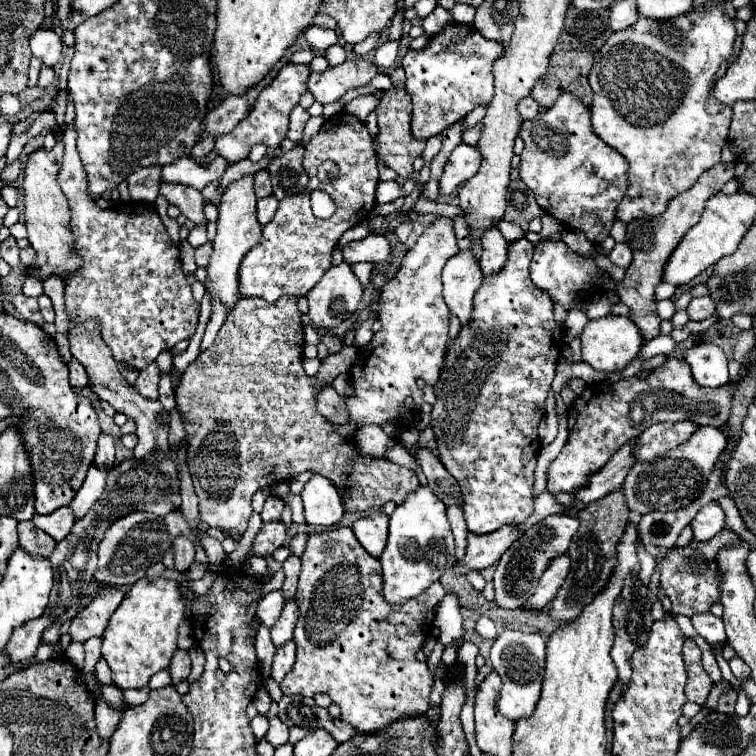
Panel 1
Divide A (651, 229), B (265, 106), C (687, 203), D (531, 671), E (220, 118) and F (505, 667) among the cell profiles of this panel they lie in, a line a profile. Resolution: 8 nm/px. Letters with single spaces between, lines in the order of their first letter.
A C
B
D F
E

